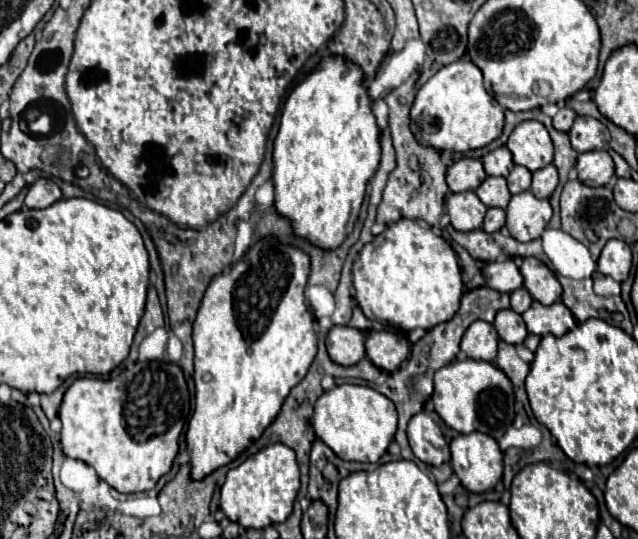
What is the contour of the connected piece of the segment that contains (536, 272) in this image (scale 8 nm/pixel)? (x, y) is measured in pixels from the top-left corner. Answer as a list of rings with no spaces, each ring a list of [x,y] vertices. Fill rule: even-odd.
[[[523,258],[521,264],[521,276],[523,276],[523,286],[525,290],[529,290],[529,294],[533,294],[533,300],[551,306],[553,302],[557,302],[561,298],[561,284],[557,280],[557,276],[537,258]]]

